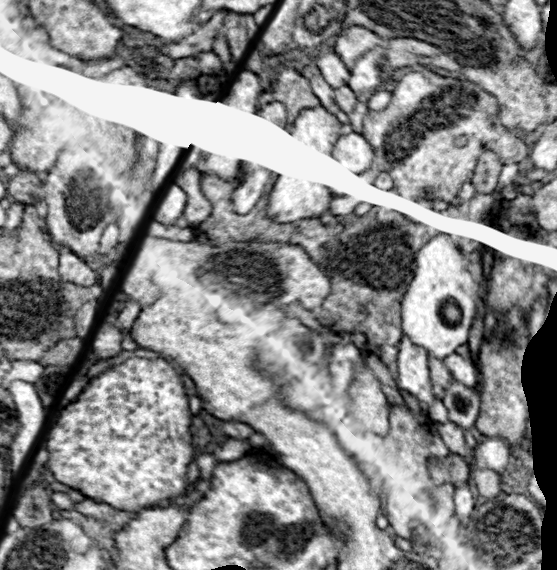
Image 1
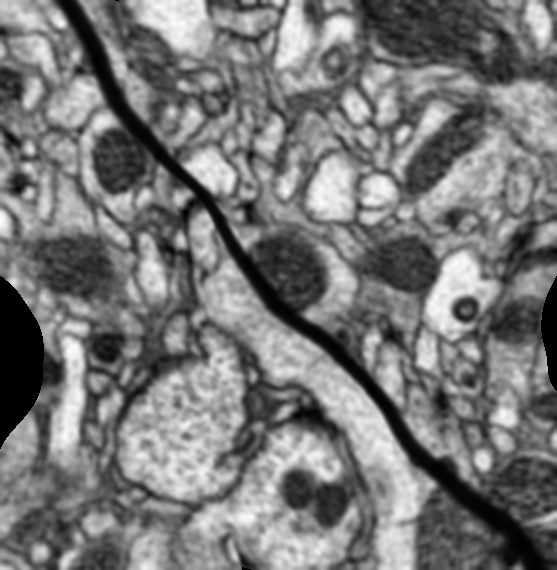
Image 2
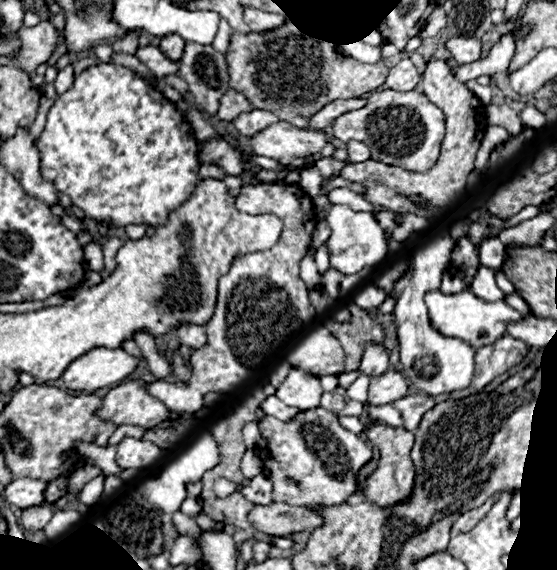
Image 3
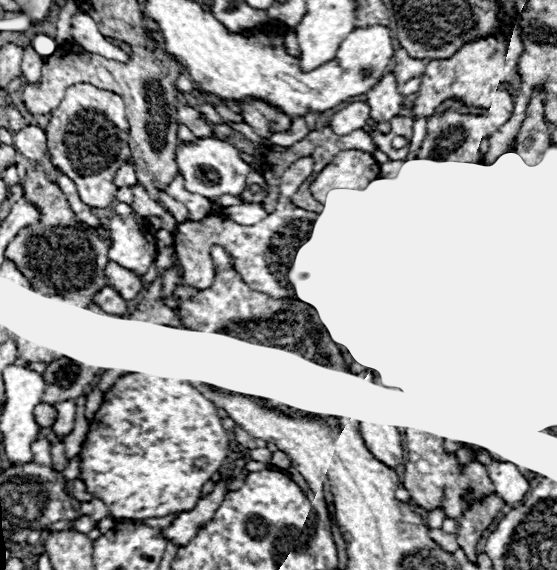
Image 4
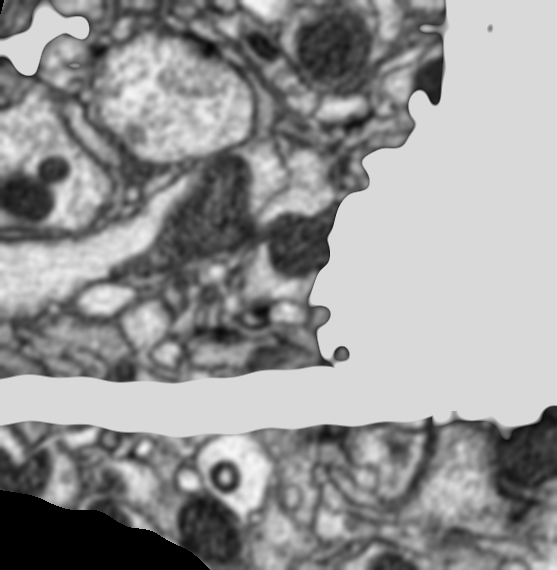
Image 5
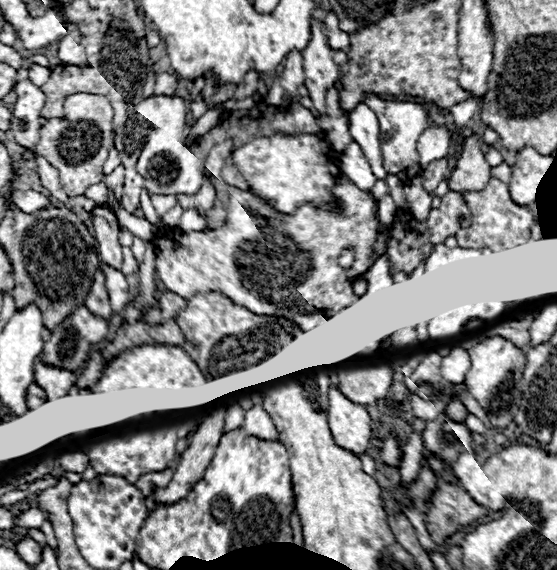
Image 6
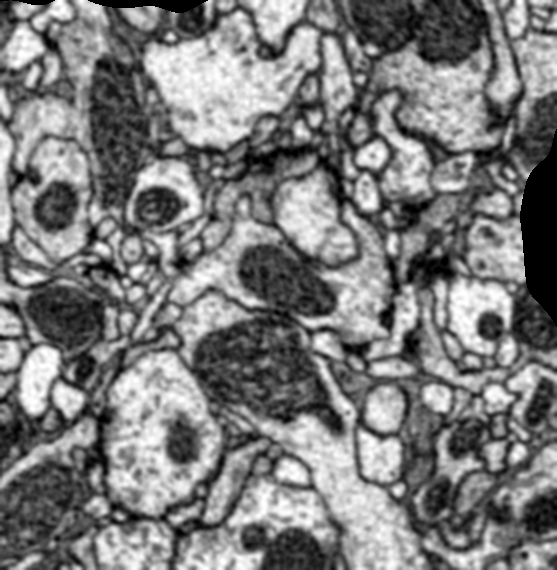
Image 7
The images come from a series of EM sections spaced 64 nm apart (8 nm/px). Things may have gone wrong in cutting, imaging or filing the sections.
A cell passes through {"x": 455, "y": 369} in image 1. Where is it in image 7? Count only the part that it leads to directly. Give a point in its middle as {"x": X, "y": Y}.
{"x": 508, "y": 352}

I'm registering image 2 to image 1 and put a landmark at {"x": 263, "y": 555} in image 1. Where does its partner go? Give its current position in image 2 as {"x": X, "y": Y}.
{"x": 306, "y": 516}

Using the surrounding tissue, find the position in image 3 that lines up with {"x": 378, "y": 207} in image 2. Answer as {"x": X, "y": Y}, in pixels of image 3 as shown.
{"x": 287, "y": 383}

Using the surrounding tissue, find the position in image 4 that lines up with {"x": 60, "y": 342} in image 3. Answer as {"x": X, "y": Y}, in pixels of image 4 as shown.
{"x": 358, "y": 467}

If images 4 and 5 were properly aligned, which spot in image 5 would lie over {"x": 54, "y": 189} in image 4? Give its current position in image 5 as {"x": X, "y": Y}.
{"x": 404, "y": 47}

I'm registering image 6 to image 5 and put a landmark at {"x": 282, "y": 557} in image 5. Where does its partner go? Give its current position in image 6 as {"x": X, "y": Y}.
{"x": 516, "y": 214}

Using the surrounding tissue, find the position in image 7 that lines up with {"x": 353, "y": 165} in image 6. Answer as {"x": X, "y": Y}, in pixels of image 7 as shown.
{"x": 356, "y": 197}

